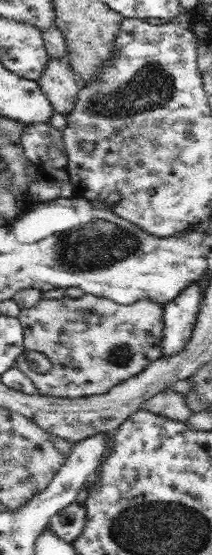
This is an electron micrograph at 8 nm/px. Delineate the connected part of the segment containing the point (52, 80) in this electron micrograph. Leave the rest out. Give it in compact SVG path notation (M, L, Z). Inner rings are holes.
M48 57L48 65L38 79L38 84L52 102L53 110L65 116L74 109L78 77L68 61Z

